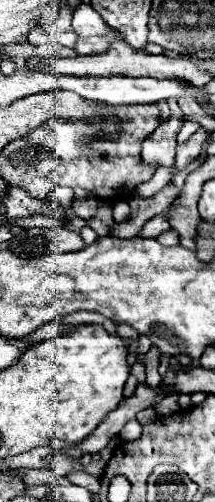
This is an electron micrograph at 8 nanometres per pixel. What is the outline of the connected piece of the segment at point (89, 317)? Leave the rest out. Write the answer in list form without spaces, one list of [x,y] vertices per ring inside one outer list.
[[[74,312],[74,314],[68,314],[64,318],[58,318],[60,322],[64,324],[100,324],[100,326],[106,326],[106,330],[112,335],[117,335],[114,324],[102,316],[102,314],[96,314],[96,312]]]

